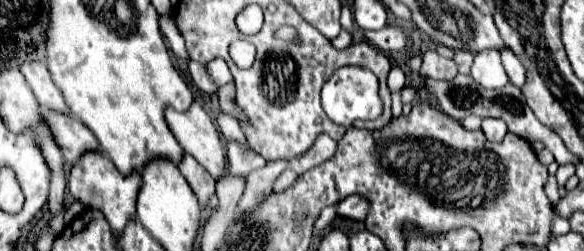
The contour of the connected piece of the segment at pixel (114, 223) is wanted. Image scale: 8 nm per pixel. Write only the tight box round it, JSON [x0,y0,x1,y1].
[69,150,141,232]

